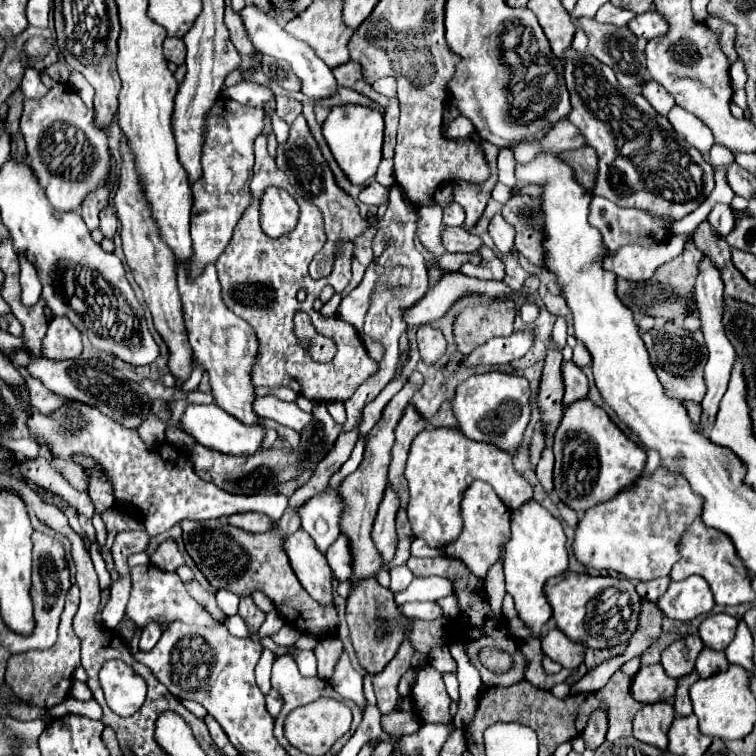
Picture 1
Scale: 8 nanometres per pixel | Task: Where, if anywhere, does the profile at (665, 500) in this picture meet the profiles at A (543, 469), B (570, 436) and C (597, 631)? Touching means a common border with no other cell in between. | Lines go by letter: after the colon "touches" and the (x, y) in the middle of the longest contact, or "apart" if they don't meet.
A: apart
B: touches (610, 498)
C: touches (629, 579)

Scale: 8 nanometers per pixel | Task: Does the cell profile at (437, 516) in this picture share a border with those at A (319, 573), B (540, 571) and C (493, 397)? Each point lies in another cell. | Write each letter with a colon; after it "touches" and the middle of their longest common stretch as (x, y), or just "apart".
A: apart
B: touches (522, 504)
C: touches (482, 441)

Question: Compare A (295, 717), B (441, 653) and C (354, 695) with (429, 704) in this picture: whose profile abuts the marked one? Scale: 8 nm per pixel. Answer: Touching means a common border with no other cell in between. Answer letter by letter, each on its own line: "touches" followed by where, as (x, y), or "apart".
A: apart
B: touches (434, 667)
C: apart

